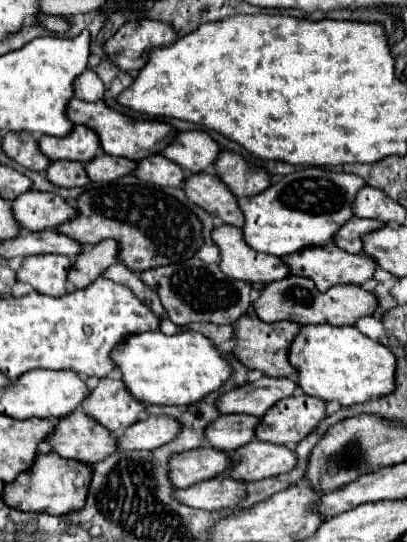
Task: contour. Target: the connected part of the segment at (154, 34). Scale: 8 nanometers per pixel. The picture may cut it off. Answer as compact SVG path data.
M139 17L127 21L107 43L107 57L125 71L141 69L149 61L149 51L153 47L165 47L175 41L175 29L169 23Z

